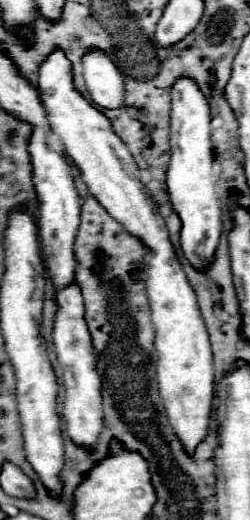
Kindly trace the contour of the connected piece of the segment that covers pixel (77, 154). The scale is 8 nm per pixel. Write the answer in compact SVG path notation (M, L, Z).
M60 50L52 52L40 66L38 84L42 104L50 118L50 147L56 152L68 154L80 166L82 180L86 182L90 194L152 252L152 258L146 264L146 294L156 330L156 380L160 398L164 400L164 410L184 446L184 452L194 454L196 446L210 434L214 366L206 326L202 322L194 290L170 244L166 222L160 216L148 188L140 182L138 166L126 150L126 144L114 134L108 118L96 106L86 102L72 86L72 64Z

